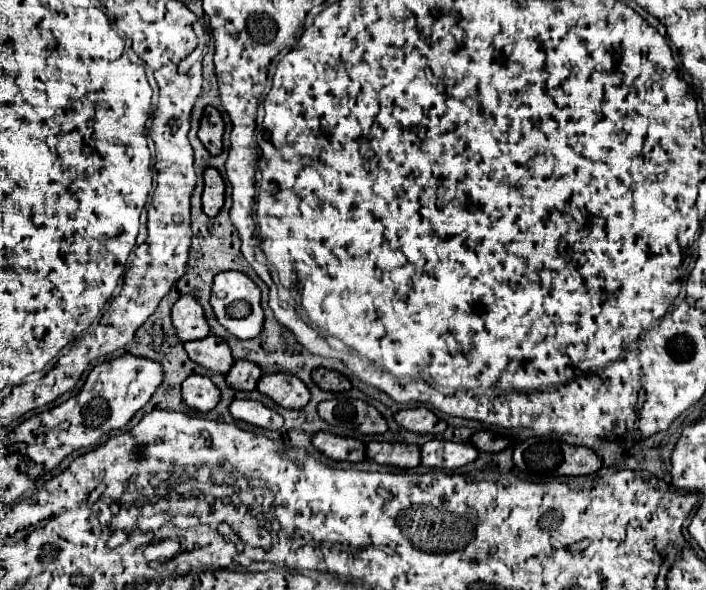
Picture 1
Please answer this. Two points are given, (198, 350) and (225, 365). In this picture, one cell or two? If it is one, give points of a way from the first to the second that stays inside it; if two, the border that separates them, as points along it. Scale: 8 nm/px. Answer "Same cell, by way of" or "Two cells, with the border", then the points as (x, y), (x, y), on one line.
Same cell, by way of (216, 353)

